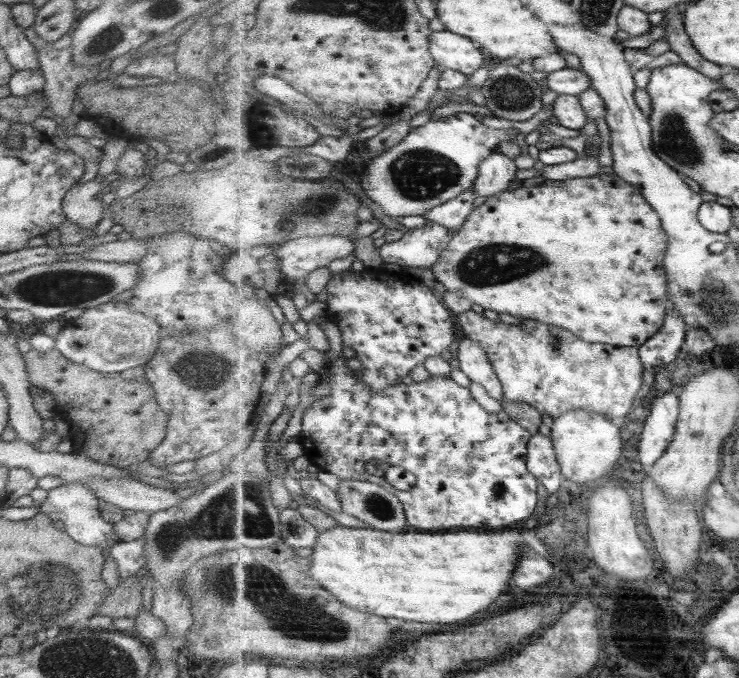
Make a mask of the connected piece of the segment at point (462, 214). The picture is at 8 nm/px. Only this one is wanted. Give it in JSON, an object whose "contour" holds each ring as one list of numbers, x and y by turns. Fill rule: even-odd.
{"contour":[[476,188,468,189,458,198,449,200,446,204,438,205,423,215,429,218,430,221,443,224,456,233,471,217,474,200,478,200,478,196]]}

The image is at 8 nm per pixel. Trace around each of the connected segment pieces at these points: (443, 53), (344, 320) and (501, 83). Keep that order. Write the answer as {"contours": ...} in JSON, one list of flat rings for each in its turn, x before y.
{"contours":[[[445,29,431,36,431,51,444,69,454,69,470,76,490,60,481,46,466,36]],[[349,269,333,275,324,291,328,293,327,313,342,330,345,351,366,366,364,370,368,374,357,371,357,375,370,384,374,392,400,384,412,368,423,364,430,356,440,356,458,338,458,318,434,290,422,282,398,280,392,284,380,278,376,270]],[[503,59,493,60,495,65,489,72,487,81,483,84,484,94,488,98,488,108,494,110,496,116,508,118,508,120,530,120,534,118,540,110,544,110,542,96,548,90,547,86,542,86,539,81,534,80,532,73,523,72,514,64,506,64]]]}

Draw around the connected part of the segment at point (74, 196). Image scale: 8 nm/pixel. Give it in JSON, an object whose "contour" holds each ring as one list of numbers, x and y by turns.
{"contour":[[94,180,72,186,63,198,62,208,67,218,81,227,94,229,106,214,100,196,103,186]]}

